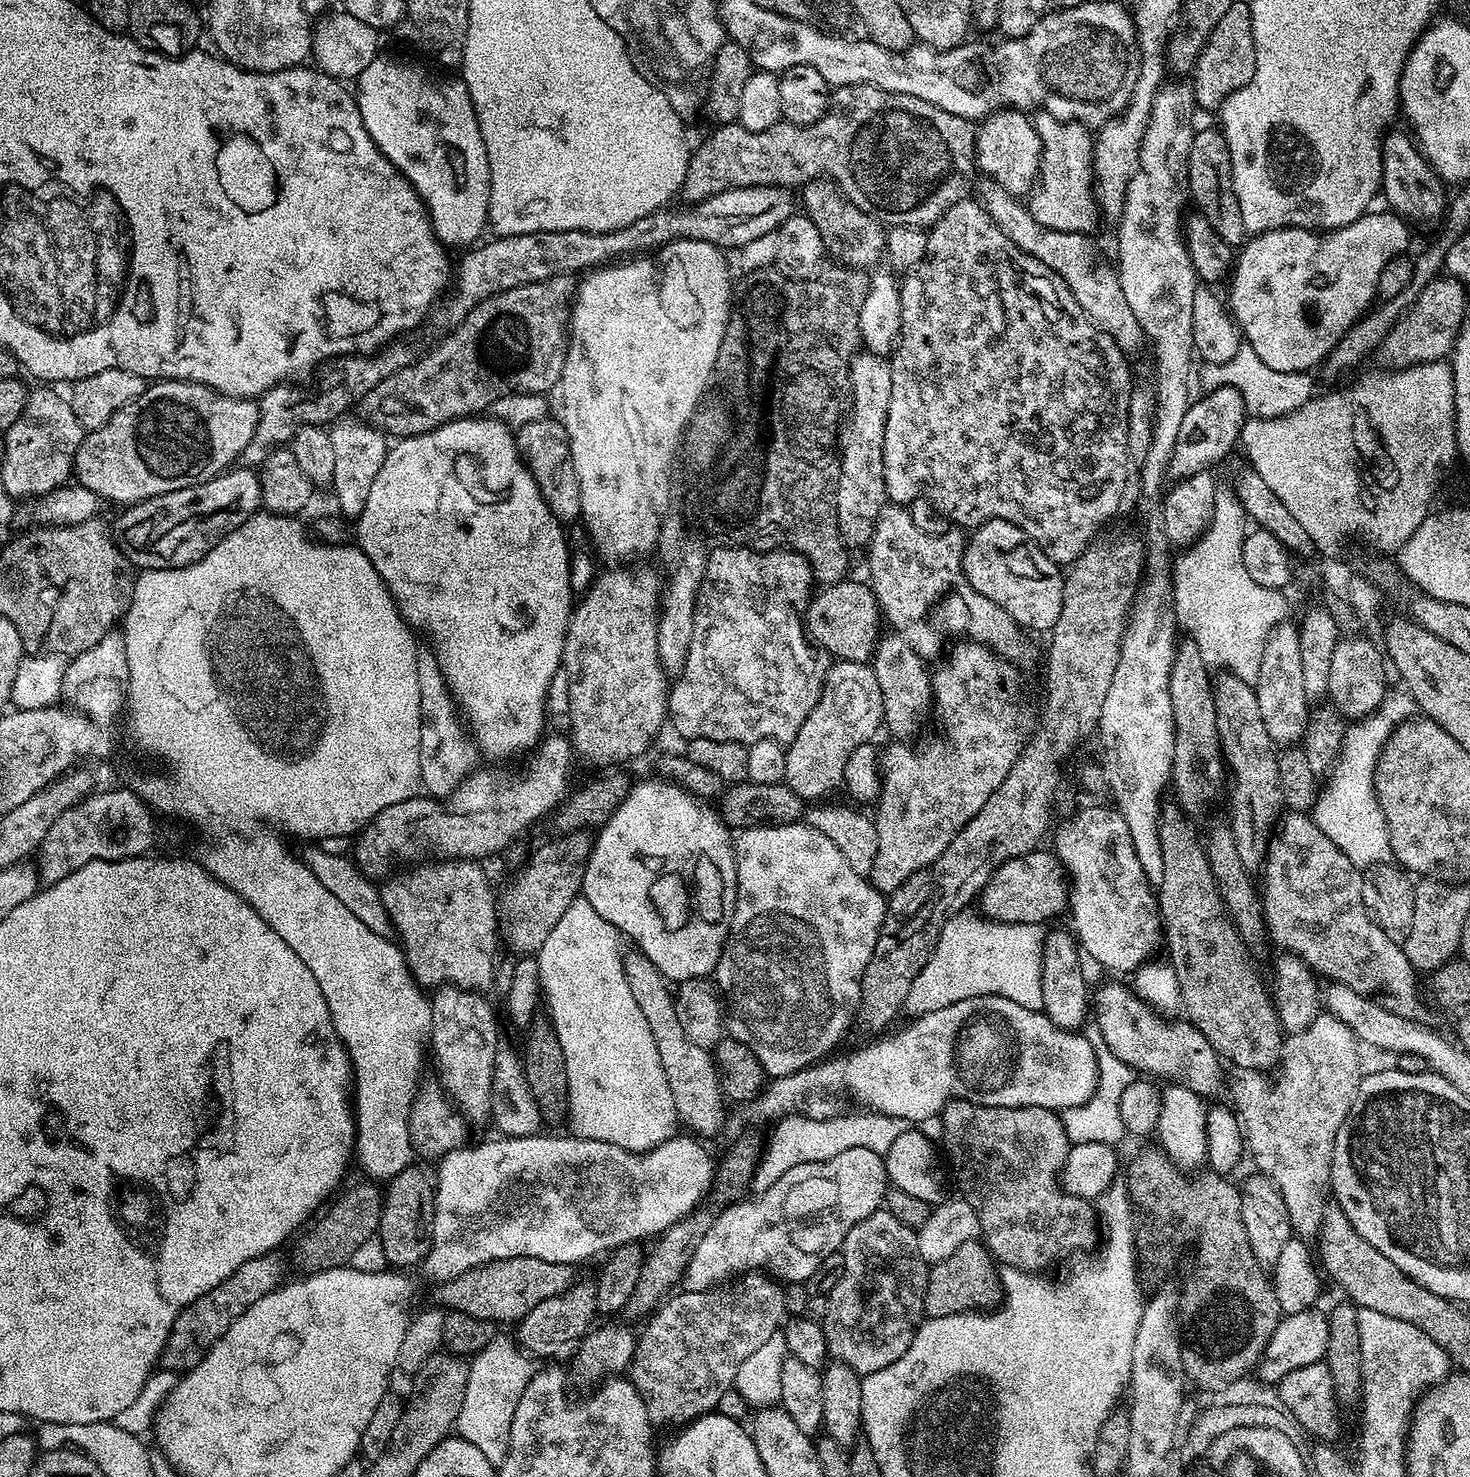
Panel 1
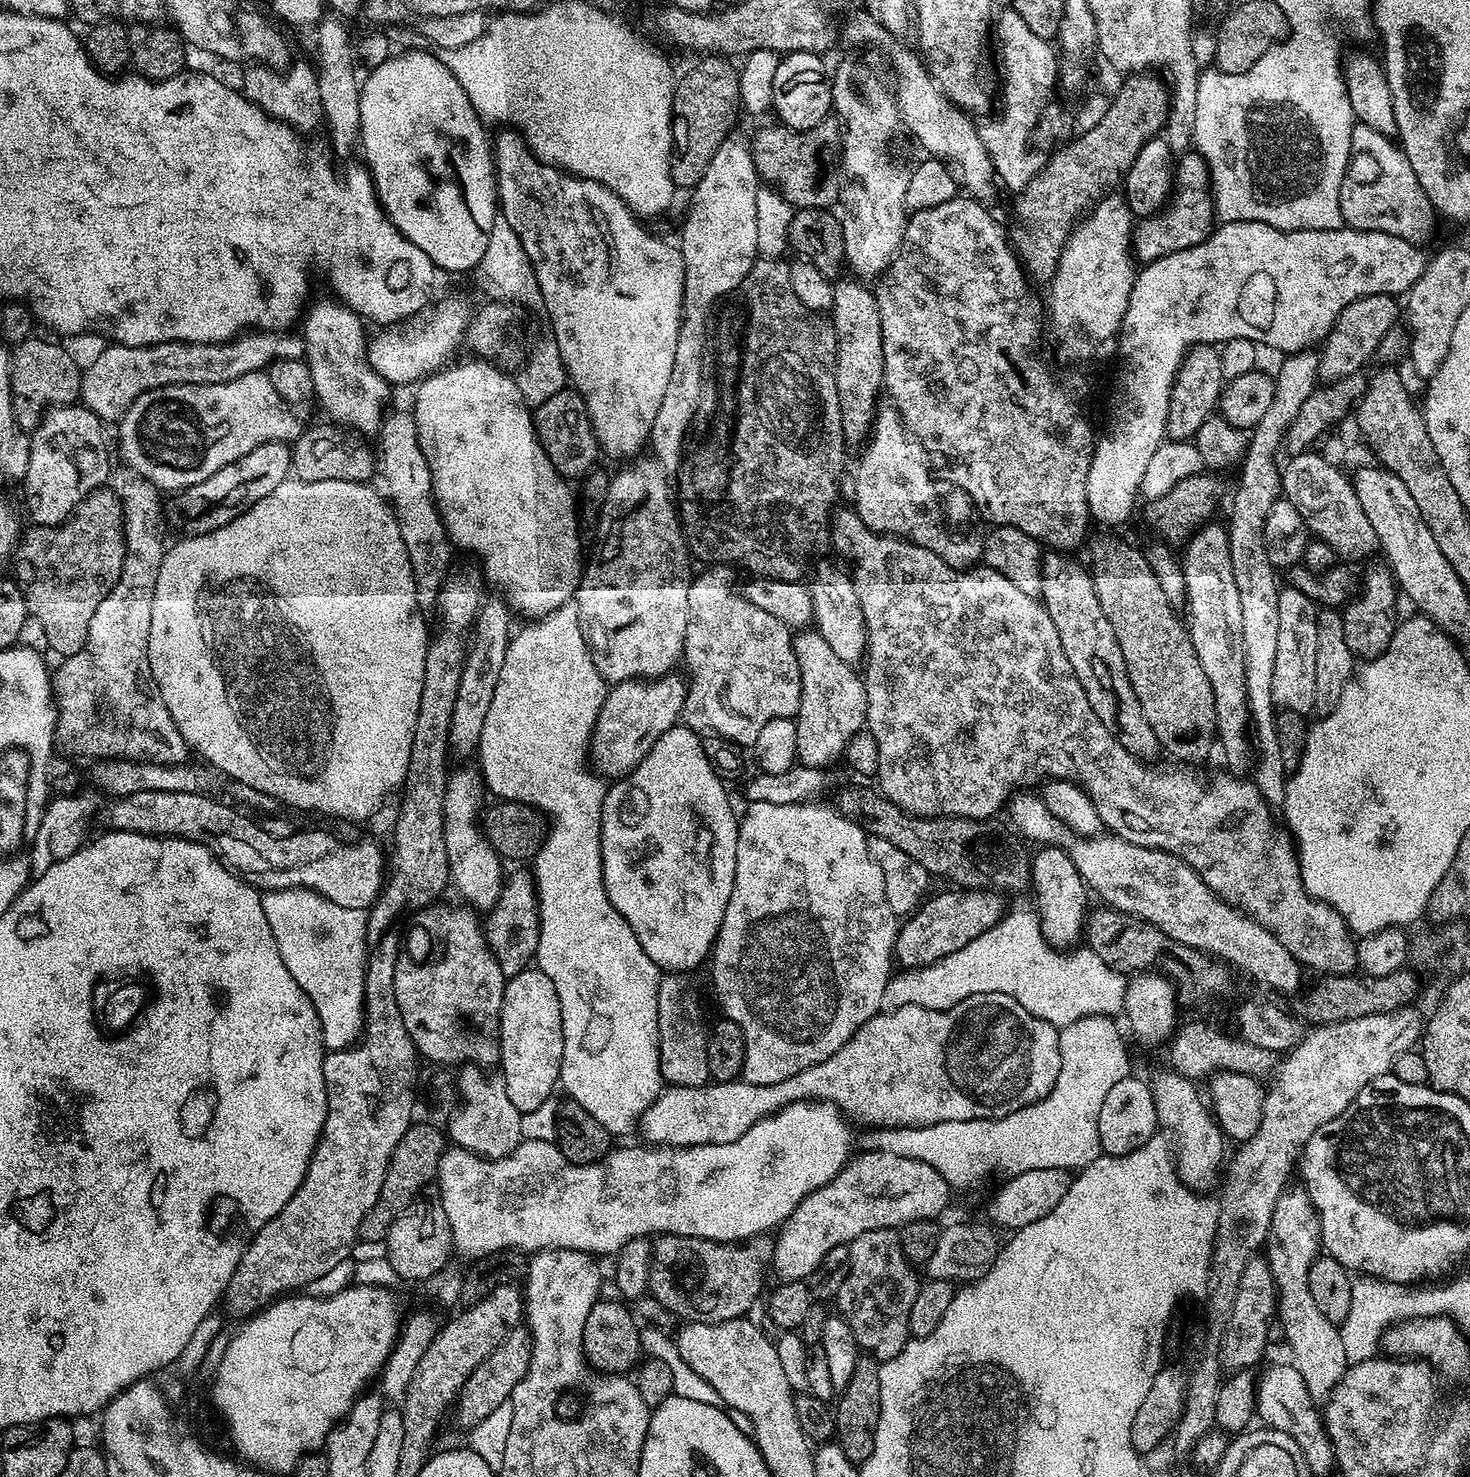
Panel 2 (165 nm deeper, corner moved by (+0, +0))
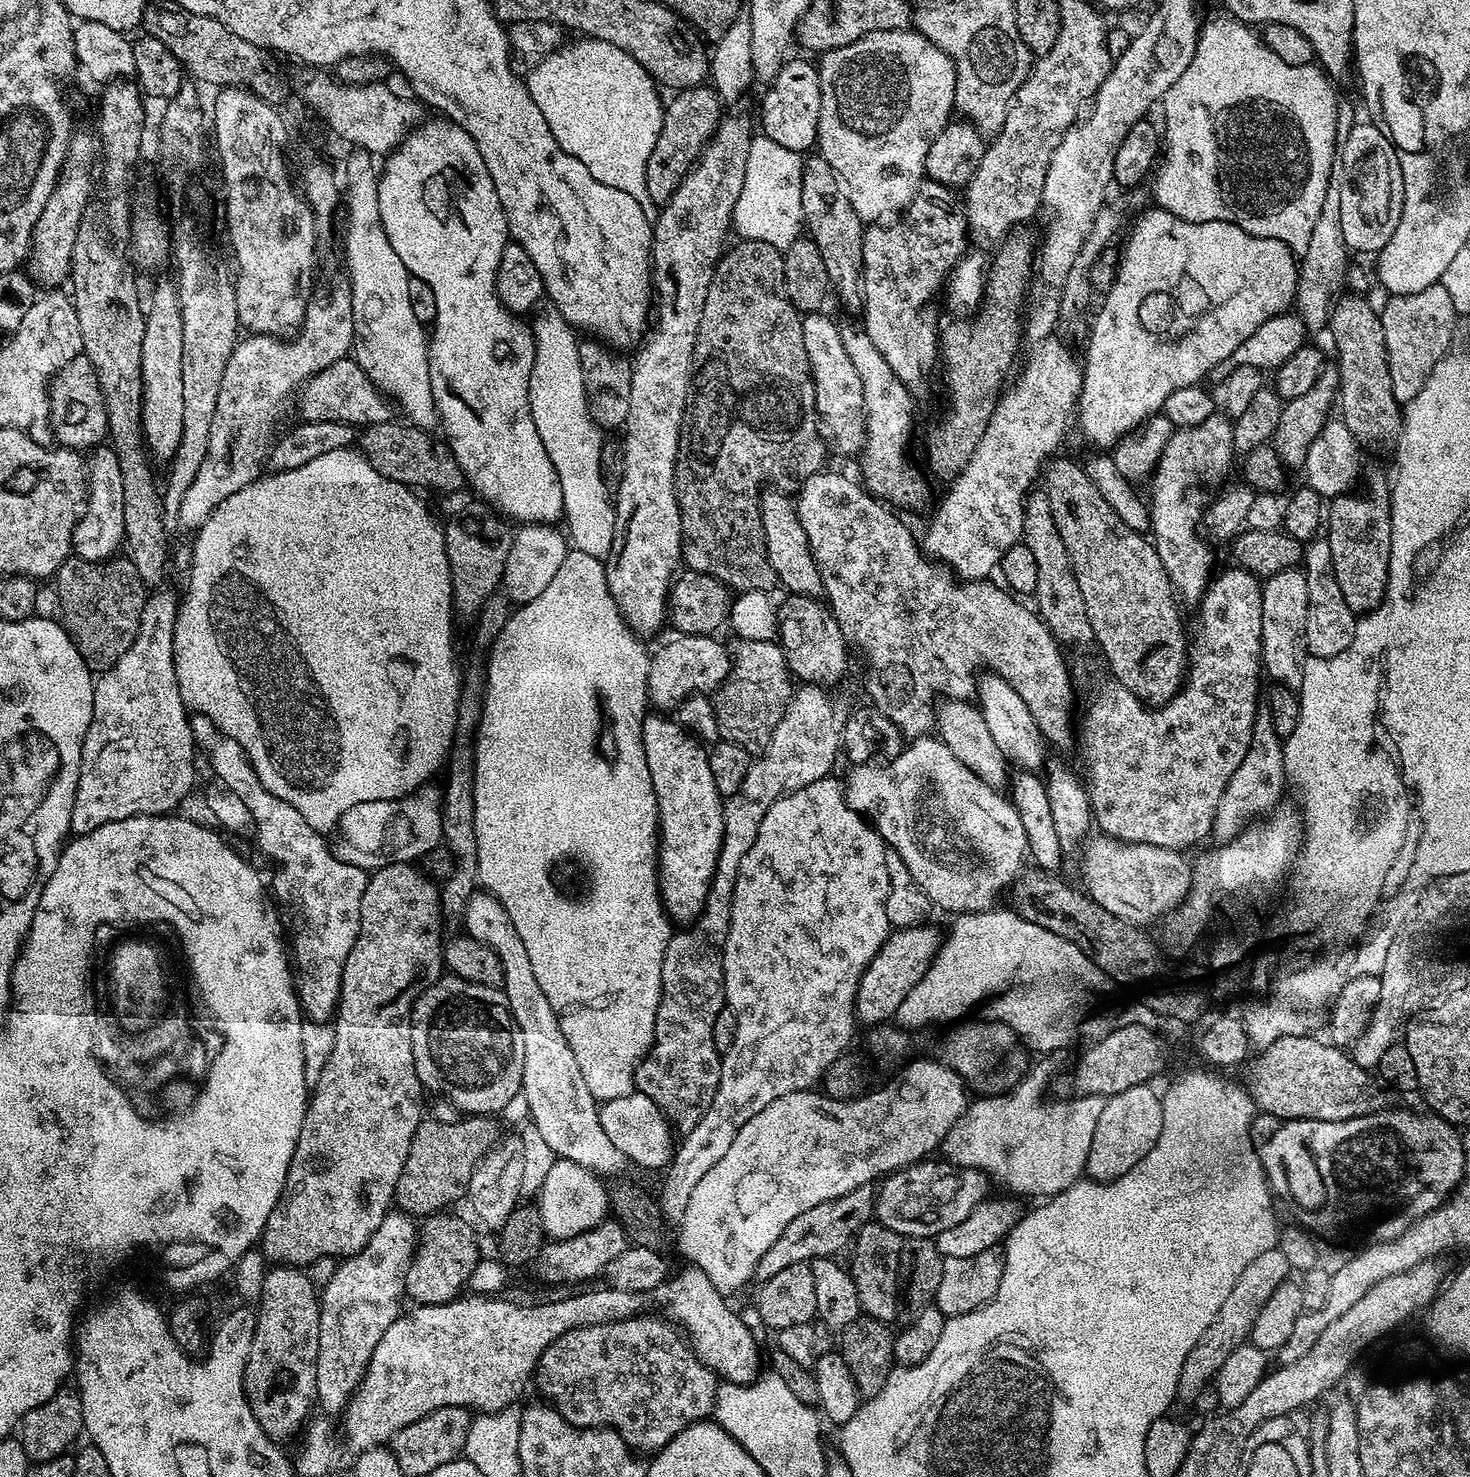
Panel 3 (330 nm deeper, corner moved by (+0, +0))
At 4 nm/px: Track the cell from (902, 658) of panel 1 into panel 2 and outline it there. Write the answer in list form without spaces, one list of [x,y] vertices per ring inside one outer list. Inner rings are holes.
[[[828,564],[822,565],[816,572],[814,580],[809,581],[811,590],[812,616],[815,631],[826,638],[826,643],[834,649],[834,654],[842,662],[856,666],[865,659],[868,650],[866,622],[862,618],[862,606],[854,588],[851,575]]]

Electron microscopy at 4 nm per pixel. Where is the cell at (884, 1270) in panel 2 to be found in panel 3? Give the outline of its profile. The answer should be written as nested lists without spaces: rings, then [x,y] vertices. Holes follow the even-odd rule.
[[[869,1222],[854,1237],[854,1258],[850,1269],[863,1315],[892,1322],[902,1305],[902,1238],[886,1226]]]

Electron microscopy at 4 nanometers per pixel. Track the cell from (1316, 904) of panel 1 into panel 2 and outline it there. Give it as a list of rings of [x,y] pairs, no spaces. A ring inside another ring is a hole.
[[[841,507],[839,511],[832,517],[832,527],[830,529],[830,544],[834,549],[837,548],[846,559],[852,560],[852,564],[856,569],[851,569],[850,575],[854,588],[858,594],[858,602],[862,606],[862,618],[866,622],[866,634],[868,635],[868,650],[866,653],[866,659],[862,664],[862,679],[864,681],[864,689],[866,690],[866,731],[872,735],[874,742],[878,742],[878,770],[875,774],[875,779],[880,780],[878,783],[878,791],[888,799],[890,802],[894,802],[900,807],[903,812],[908,813],[910,816],[917,818],[951,818],[957,816],[963,820],[982,820],[987,821],[1000,807],[1002,809],[1009,803],[1010,797],[1017,790],[1027,789],[1030,784],[1039,785],[1045,778],[1051,778],[1053,780],[1069,780],[1069,782],[1077,784],[1089,796],[1090,802],[1094,802],[1094,810],[1098,810],[1098,818],[1101,825],[1111,835],[1117,836],[1120,840],[1130,842],[1134,846],[1146,846],[1147,848],[1157,848],[1163,852],[1169,852],[1174,854],[1182,862],[1186,862],[1186,866],[1190,866],[1196,873],[1202,878],[1202,882],[1206,882],[1206,886],[1214,895],[1219,896],[1220,899],[1225,900],[1233,908],[1237,908],[1238,911],[1243,912],[1245,916],[1248,916],[1254,922],[1261,924],[1266,930],[1270,930],[1274,934],[1274,938],[1278,938],[1278,942],[1282,942],[1282,946],[1286,946],[1286,950],[1290,950],[1290,954],[1295,958],[1300,965],[1305,969],[1313,968],[1316,974],[1327,974],[1330,976],[1347,976],[1357,971],[1358,965],[1356,963],[1356,946],[1357,941],[1354,939],[1354,933],[1348,928],[1348,924],[1342,918],[1342,914],[1338,914],[1338,910],[1334,910],[1324,900],[1317,900],[1316,897],[1311,896],[1310,893],[1304,889],[1304,879],[1300,877],[1300,857],[1296,851],[1296,845],[1293,837],[1290,835],[1287,827],[1279,826],[1276,828],[1276,824],[1272,821],[1273,809],[1270,807],[1267,800],[1260,795],[1259,790],[1254,783],[1247,782],[1243,784],[1239,775],[1233,774],[1227,770],[1221,770],[1214,776],[1210,777],[1208,784],[1200,776],[1195,776],[1195,771],[1185,770],[1180,766],[1172,766],[1176,768],[1152,768],[1151,763],[1139,760],[1134,754],[1130,754],[1130,750],[1126,750],[1126,746],[1122,746],[1122,742],[1118,742],[1114,738],[1114,734],[1106,726],[1102,726],[1102,722],[1098,722],[1098,714],[1094,714],[1094,706],[1090,706],[1090,698],[1086,698],[1086,690],[1082,690],[1082,682],[1078,682],[1078,674],[1074,674],[1074,666],[1070,666],[1070,658],[1066,658],[1066,650],[1062,650],[1062,638],[1058,638],[1058,630],[1054,627],[1054,622],[1050,619],[1050,614],[1044,609],[1043,603],[1039,599],[1033,596],[1027,596],[1022,594],[1022,590],[1018,590],[1018,586],[1014,586],[1014,582],[1010,582],[1010,578],[1006,578],[1002,574],[998,574],[998,570],[989,568],[987,566],[973,566],[965,568],[963,570],[959,568],[952,568],[946,562],[942,562],[942,558],[938,558],[938,554],[934,554],[930,550],[926,550],[922,546],[917,544],[911,544],[908,540],[901,540],[899,536],[885,536],[883,532],[872,532],[870,526],[866,526],[866,522],[862,522],[862,518],[851,507]]]

